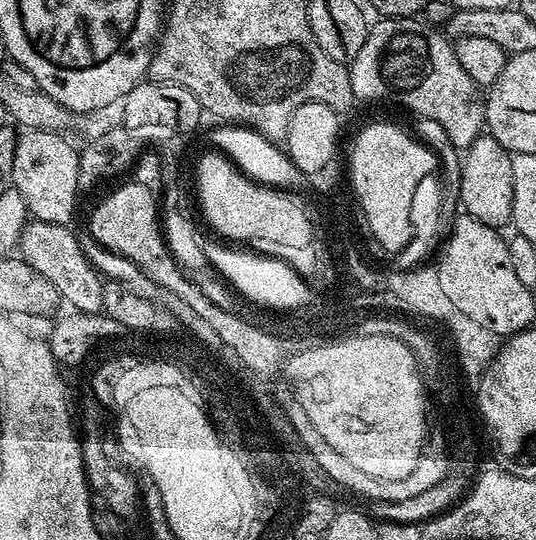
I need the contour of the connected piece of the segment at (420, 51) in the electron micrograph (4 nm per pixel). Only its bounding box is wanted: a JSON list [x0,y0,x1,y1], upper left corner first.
[349,18,485,148]

